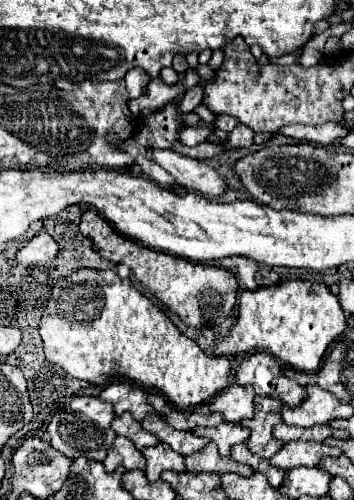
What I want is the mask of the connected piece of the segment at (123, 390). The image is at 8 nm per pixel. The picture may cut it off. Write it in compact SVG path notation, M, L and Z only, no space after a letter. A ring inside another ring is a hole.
M111 383L101 391L99 397L113 405L115 415L129 411L137 421L143 421L143 417L153 411L153 407L145 399L145 391L139 385Z

